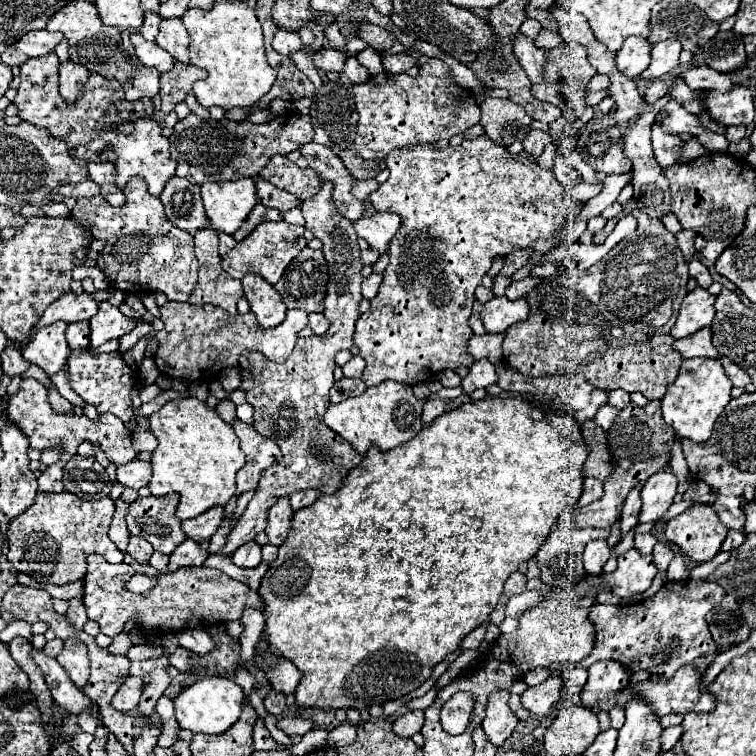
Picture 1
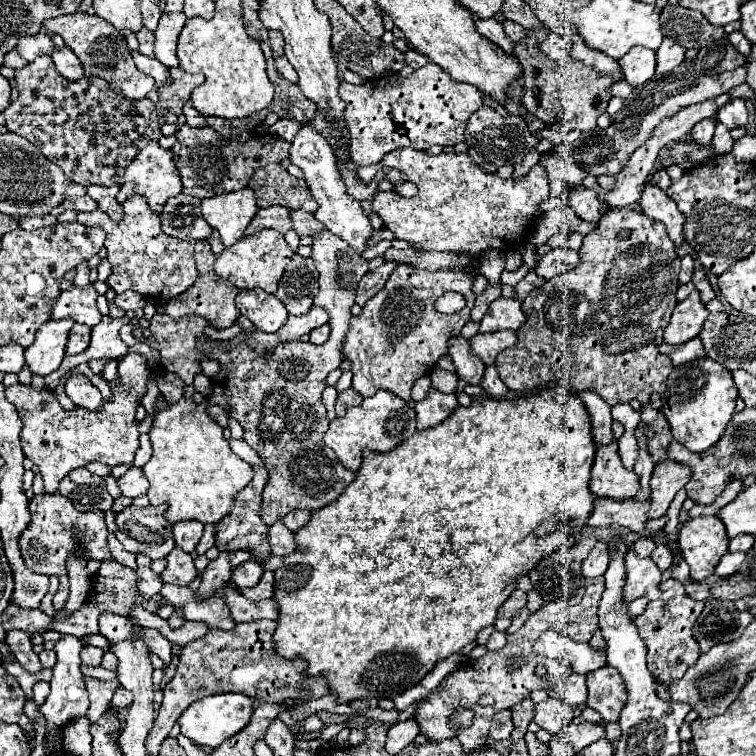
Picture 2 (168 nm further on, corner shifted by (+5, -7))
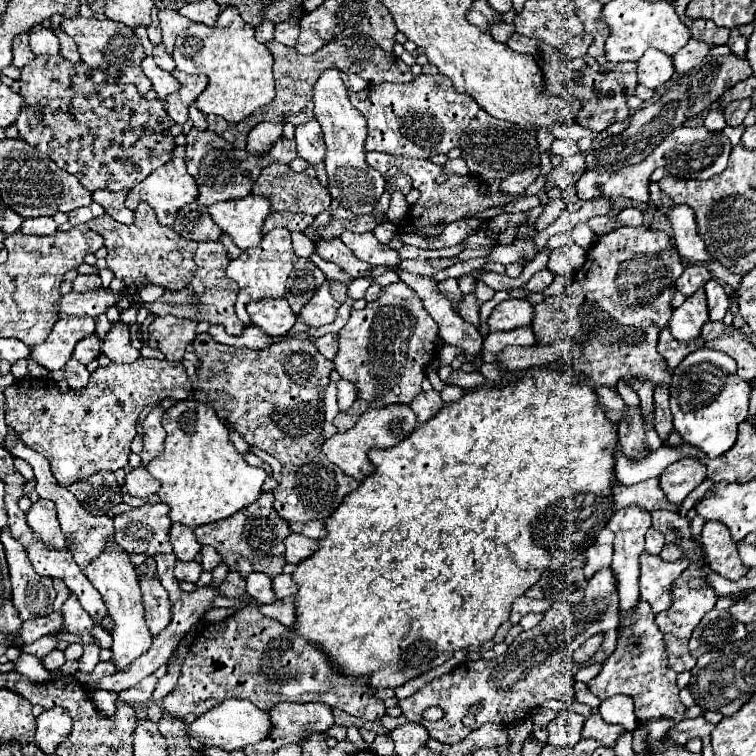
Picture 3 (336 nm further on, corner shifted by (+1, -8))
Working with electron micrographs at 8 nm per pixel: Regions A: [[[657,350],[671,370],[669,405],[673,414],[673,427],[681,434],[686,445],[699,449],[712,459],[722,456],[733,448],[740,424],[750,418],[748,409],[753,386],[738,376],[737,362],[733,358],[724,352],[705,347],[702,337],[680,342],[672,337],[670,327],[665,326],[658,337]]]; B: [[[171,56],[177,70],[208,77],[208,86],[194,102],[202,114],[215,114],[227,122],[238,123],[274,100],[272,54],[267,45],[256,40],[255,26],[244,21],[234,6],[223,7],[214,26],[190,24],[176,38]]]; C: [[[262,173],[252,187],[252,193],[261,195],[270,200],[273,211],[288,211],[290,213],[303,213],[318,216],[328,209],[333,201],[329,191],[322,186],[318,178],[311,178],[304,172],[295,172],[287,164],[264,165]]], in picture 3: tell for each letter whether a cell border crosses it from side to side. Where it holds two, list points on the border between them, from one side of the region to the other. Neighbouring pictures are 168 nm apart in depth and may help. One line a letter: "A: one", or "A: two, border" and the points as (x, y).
A: two, border (704, 347), (702, 346), (692, 351), (671, 371)
B: one
C: one

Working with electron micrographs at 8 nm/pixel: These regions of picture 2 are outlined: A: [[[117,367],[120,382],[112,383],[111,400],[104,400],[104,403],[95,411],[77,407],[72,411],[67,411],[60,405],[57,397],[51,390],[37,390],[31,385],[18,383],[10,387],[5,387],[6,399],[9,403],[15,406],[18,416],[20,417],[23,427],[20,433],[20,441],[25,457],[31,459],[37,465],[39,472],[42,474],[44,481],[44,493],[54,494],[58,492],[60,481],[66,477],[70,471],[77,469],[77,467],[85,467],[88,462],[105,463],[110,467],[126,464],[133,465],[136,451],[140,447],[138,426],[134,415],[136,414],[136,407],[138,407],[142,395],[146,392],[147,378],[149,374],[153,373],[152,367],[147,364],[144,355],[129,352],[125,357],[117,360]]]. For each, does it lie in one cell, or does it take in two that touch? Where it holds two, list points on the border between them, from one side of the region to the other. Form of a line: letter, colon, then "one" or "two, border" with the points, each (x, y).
A: one

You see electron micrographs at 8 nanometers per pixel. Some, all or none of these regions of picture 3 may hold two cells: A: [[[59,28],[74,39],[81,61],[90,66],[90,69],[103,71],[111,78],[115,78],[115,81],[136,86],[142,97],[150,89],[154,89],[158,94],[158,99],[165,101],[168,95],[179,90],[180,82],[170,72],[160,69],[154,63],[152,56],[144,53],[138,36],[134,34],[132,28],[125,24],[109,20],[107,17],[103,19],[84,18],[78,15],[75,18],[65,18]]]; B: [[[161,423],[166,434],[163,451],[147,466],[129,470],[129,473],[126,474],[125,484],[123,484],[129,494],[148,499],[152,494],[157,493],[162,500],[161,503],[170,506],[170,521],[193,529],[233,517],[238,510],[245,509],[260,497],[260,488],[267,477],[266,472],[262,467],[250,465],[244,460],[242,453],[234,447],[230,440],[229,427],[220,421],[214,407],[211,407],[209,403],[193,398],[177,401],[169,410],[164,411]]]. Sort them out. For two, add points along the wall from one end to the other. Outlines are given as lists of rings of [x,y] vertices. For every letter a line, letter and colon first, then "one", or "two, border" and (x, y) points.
A: two, border (146, 56), (140, 62), (140, 69), (151, 83), (152, 88)
B: two, border (145, 466), (158, 480), (160, 485), (158, 492)

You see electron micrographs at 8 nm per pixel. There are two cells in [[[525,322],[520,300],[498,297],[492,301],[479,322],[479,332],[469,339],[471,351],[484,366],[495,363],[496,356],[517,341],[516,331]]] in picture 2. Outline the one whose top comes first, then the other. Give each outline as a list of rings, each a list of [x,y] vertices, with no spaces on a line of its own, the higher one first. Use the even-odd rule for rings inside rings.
[[[498,297],[490,303],[486,314],[479,322],[479,333],[516,332],[524,322],[525,315],[520,300]]]
[[[500,331],[496,333],[476,334],[469,339],[471,351],[479,357],[484,366],[495,363],[496,356],[506,348],[512,347],[517,341],[514,331]]]

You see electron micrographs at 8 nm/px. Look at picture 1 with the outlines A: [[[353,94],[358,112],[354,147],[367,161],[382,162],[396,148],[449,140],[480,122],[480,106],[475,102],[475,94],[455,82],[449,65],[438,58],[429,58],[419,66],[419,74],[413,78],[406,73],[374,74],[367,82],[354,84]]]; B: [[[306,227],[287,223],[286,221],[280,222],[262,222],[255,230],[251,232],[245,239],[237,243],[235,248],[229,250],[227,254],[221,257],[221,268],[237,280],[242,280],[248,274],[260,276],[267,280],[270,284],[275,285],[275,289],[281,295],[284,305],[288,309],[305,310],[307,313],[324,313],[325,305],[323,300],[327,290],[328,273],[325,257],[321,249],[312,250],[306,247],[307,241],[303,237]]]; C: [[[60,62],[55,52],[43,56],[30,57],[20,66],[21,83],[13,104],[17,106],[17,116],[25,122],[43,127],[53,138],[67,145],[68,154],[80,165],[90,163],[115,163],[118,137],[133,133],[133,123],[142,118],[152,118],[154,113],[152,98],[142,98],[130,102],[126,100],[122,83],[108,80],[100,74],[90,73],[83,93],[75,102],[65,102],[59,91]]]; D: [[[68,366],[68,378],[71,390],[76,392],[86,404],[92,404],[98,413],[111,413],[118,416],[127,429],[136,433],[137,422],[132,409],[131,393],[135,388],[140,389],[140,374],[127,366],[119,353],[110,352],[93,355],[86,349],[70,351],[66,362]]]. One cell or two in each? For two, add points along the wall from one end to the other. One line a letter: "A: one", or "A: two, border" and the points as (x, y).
A: one
B: two, border (306, 247), (286, 266), (276, 284)
C: one
D: one

